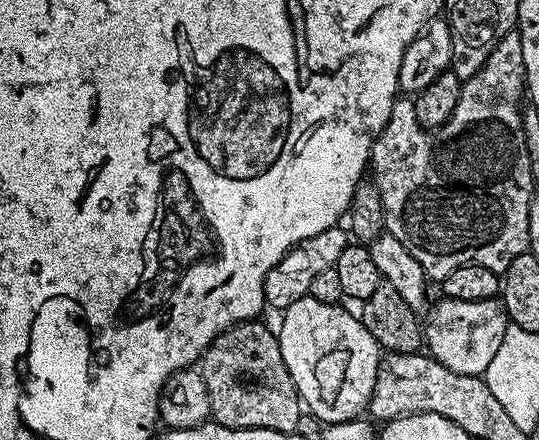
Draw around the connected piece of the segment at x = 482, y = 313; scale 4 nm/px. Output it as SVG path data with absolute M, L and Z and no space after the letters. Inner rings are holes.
M443 297L442 303L429 311L430 319L424 322L424 346L431 358L435 358L444 368L452 368L452 372L461 374L485 375L488 364L495 359L499 351L500 342L504 338L504 332L508 325L506 310L502 307L498 298L488 300L456 300Z

